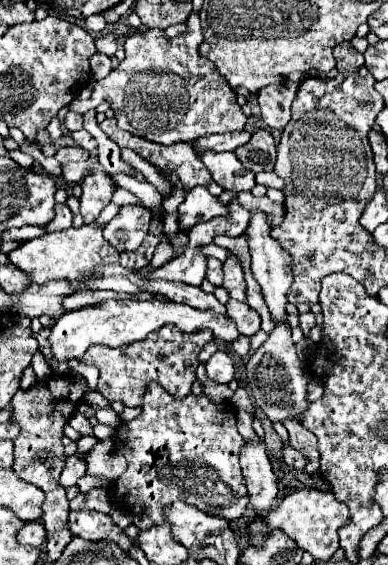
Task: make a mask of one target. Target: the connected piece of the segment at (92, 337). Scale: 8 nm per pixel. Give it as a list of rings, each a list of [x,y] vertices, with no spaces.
[[[157,299],[151,300],[105,300],[99,304],[89,304],[77,310],[71,310],[63,314],[55,326],[51,328],[49,334],[49,344],[51,344],[51,354],[53,362],[69,362],[73,358],[81,358],[85,350],[93,344],[105,344],[109,348],[121,348],[127,346],[135,340],[145,340],[147,334],[159,330],[165,324],[175,324],[179,330],[193,332],[199,328],[209,328],[215,338],[233,342],[239,332],[233,326],[233,320],[227,320],[223,316],[215,318],[213,312],[201,312],[195,310],[187,304],[175,304],[175,302],[164,302]]]

